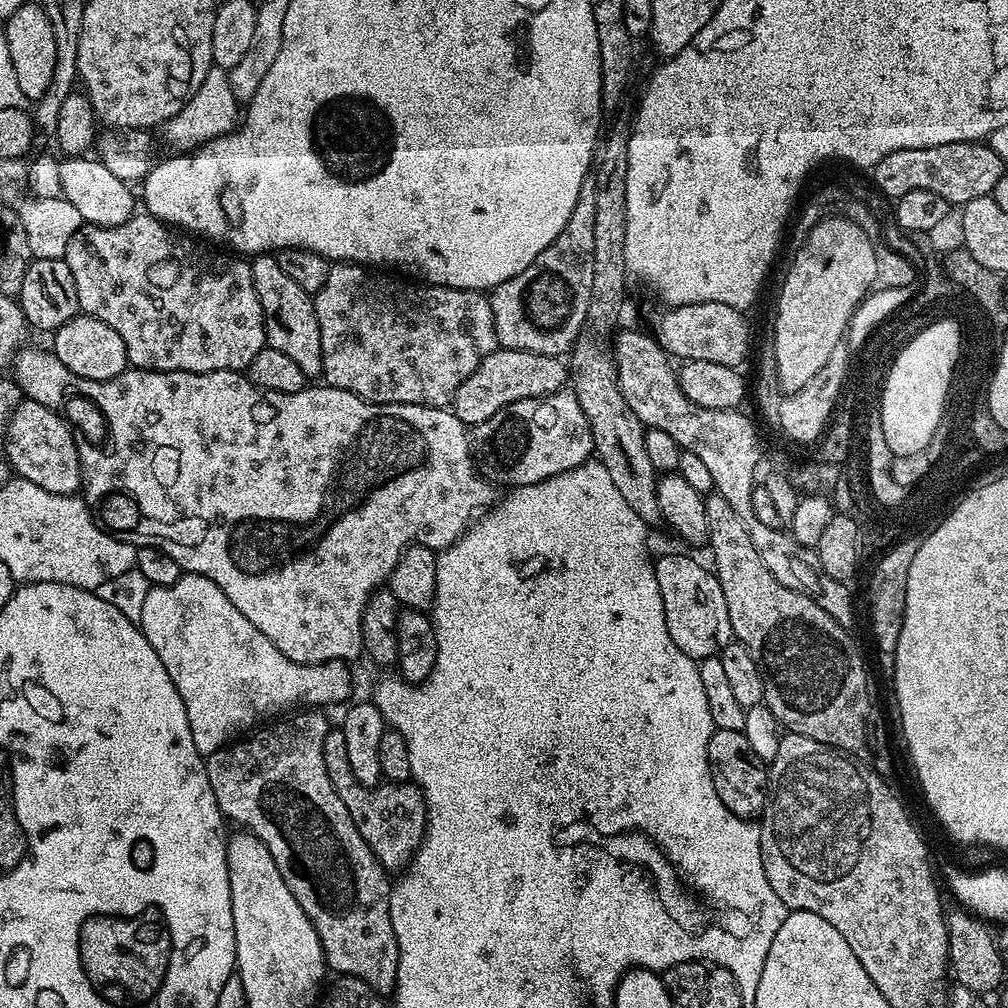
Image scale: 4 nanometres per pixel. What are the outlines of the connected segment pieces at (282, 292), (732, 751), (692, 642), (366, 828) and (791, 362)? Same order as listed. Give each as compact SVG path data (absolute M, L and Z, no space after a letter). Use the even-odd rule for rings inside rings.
M257 255L251 261L251 266L254 290L262 306L267 347L289 356L306 378L319 377L322 373L322 334L318 334L318 318L313 297L284 273L282 266L278 266L275 255Z
M715 729L708 743L708 773L712 776L718 798L743 820L759 817L768 804L770 768L758 754L754 754L744 731Z
M664 556L655 561L656 581L662 594L662 606L666 614L666 630L674 638L674 646L694 661L708 656L720 656L734 637L730 626L730 614L726 611L726 594L718 582L715 571L703 568L688 556Z
M329 727L326 738L322 742L322 762L326 762L326 774L330 774L330 782L350 810L350 818L354 818L354 826L358 826L358 834L370 846L376 861L385 870L403 870L416 855L420 841L424 837L424 821L426 809L424 795L415 783L394 784L384 782L379 787L368 788L358 778L354 778L354 770L350 770L350 758L346 758L346 738L343 727Z
M835 214L820 220L796 249L796 257L780 284L780 297L776 300L776 332L773 331L770 336L777 359L778 382L786 393L794 393L806 386L806 382L812 378L813 370L820 368L821 362L828 357L830 346L841 345L861 302L868 295L868 280L874 279L876 268L872 256L872 239L846 216Z

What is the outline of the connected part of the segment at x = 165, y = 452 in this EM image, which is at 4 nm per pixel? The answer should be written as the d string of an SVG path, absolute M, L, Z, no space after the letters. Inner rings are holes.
M21 347L20 351L17 352L16 359L10 365L10 375L27 399L38 402L50 410L54 410L67 420L68 427L72 430L74 442L78 446L82 499L86 507L88 507L89 512L92 513L93 520L104 531L110 533L112 536L117 536L119 540L125 540L126 542L135 544L137 548L161 548L166 554L170 554L170 558L174 558L174 562L178 562L178 566L184 572L193 572L199 576L210 578L210 582L214 582L214 586L218 586L222 590L222 594L226 594L226 598L230 598L230 602L234 602L234 606L238 606L238 610L242 610L242 614L246 614L246 618L250 618L250 622L254 622L254 626L258 626L258 630L262 630L262 634L266 634L266 638L270 638L270 642L274 642L274 646L278 646L278 650L282 650L282 654L286 654L286 658L290 658L299 664L325 664L331 660L352 662L352 659L356 655L361 655L364 642L362 638L362 614L364 613L364 606L369 598L372 597L372 593L387 581L388 575L394 570L396 563L400 561L400 555L402 555L404 549L409 544L414 543L421 544L433 550L449 548L468 529L469 524L473 523L474 517L491 508L497 499L497 489L478 471L477 461L476 464L472 461L472 447L474 447L474 444L470 439L469 429L456 417L455 412L449 410L447 407L427 408L421 404L372 404L369 400L358 398L353 392L327 386L319 386L320 388L306 386L297 392L271 392L252 383L243 371L231 372L230 370L214 370L213 372L151 372L145 368L129 366L124 369L122 374L118 374L109 380L91 380L90 378L82 378L78 374L66 370L66 366L62 366L62 362L58 362L56 355L47 347L28 347Z

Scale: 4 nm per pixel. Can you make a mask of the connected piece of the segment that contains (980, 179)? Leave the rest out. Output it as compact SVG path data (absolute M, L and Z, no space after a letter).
M967 140L914 150L894 150L894 154L886 154L886 158L871 169L870 176L876 179L884 196L899 198L902 194L910 194L910 190L931 190L933 194L942 194L948 205L962 206L974 198L991 196L1004 171L1006 166L1002 158L994 154L988 143Z

